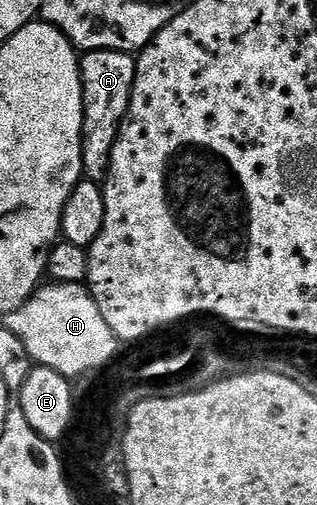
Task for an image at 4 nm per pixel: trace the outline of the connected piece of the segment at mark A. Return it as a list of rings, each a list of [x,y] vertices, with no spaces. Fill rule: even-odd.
[[[96,50],[81,57],[84,126],[82,127],[82,175],[87,180],[105,181],[110,169],[112,146],[132,98],[136,60],[129,52]]]

